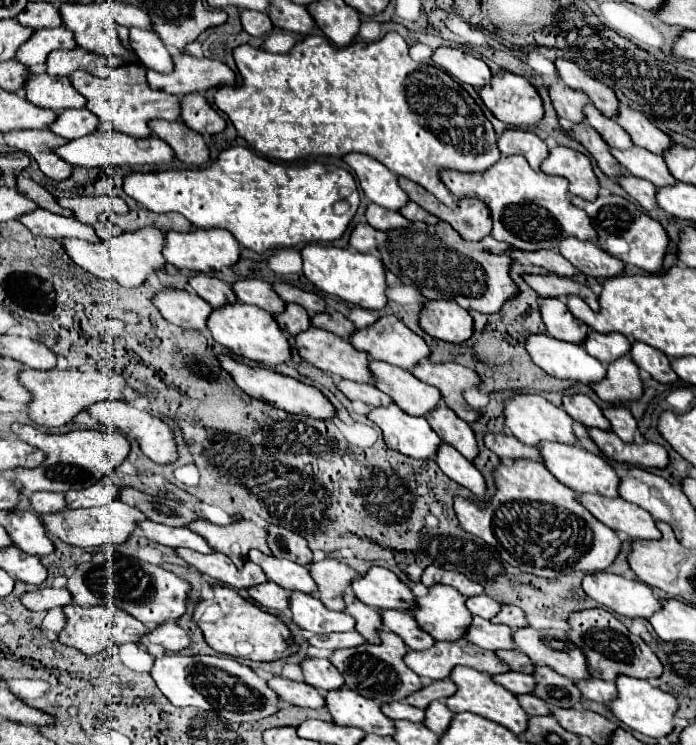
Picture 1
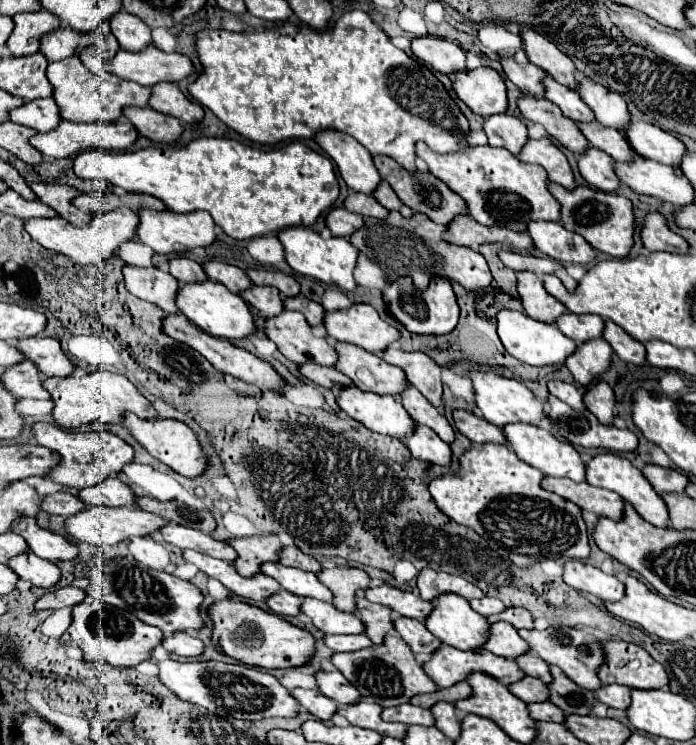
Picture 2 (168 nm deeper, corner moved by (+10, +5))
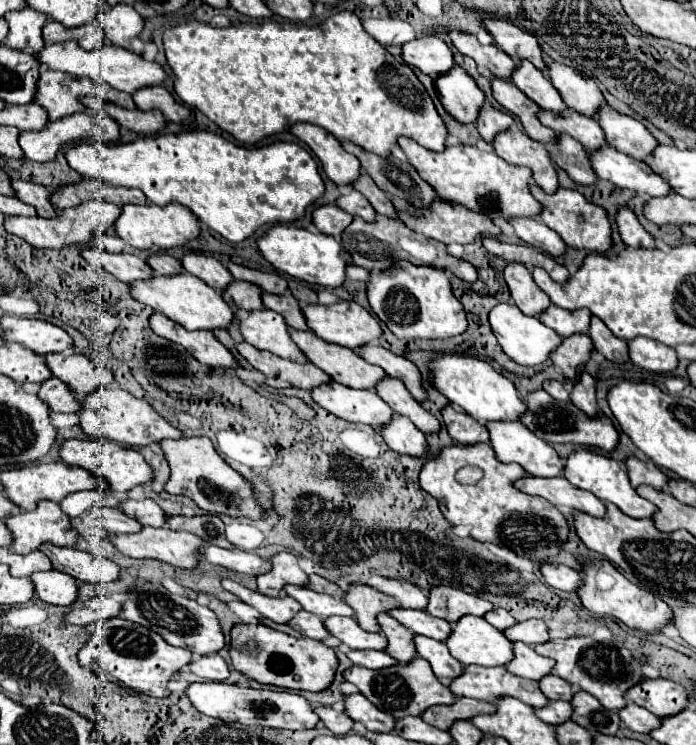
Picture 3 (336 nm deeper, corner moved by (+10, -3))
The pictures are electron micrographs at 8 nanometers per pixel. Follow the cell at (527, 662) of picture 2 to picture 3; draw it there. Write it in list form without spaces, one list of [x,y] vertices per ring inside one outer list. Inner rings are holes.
[[[547,675],[539,681],[539,687],[547,699],[561,699],[561,701],[571,701],[573,699],[573,687],[565,683],[561,677]]]

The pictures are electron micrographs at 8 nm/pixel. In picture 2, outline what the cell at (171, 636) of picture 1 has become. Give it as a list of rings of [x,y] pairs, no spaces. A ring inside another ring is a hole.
[[[171,633],[165,635],[161,645],[175,655],[181,657],[197,657],[203,651],[203,643],[193,633]]]

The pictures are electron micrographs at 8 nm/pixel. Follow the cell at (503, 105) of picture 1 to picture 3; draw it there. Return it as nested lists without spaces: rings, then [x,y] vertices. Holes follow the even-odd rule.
[[[455,65],[449,73],[437,77],[435,89],[441,105],[451,117],[461,123],[475,123],[485,95],[459,65]]]

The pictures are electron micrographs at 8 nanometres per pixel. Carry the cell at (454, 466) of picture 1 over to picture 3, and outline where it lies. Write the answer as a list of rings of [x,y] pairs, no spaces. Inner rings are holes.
[[[393,415],[389,423],[381,427],[381,437],[383,441],[397,453],[401,455],[411,455],[411,457],[421,457],[429,451],[425,435],[407,419],[401,415]]]

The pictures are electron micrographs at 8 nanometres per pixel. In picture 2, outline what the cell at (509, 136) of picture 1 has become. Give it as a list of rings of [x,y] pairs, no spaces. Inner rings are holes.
[[[507,113],[487,117],[483,123],[483,131],[489,137],[489,145],[503,147],[513,155],[517,155],[525,147],[525,141],[529,139],[527,127]]]

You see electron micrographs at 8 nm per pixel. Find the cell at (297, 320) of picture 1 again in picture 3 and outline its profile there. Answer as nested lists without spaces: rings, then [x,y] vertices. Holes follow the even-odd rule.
[[[231,281],[227,289],[223,289],[223,299],[229,303],[235,303],[239,309],[257,311],[263,307],[261,301],[261,289],[247,281]]]

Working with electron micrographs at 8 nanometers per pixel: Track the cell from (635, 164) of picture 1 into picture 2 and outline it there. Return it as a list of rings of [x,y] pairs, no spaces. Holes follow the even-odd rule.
[[[579,123],[579,129],[585,133],[589,143],[607,155],[611,155],[617,163],[633,161],[635,153],[629,149],[629,143],[625,141],[625,135],[619,133],[617,129],[603,127],[601,123]]]

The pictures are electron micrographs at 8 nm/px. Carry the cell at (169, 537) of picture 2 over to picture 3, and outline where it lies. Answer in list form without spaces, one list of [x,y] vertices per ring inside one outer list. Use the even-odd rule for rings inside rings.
[[[205,543],[205,547],[201,549],[201,555],[209,563],[217,563],[231,571],[239,571],[239,573],[247,573],[247,575],[255,575],[255,577],[261,573],[267,573],[271,569],[269,559],[239,551],[239,549],[221,549],[211,543]]]

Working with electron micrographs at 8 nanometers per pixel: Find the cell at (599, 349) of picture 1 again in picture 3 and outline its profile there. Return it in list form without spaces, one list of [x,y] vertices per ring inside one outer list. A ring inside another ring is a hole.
[[[549,305],[549,307],[539,315],[539,319],[543,321],[543,325],[551,327],[557,335],[569,337],[569,335],[573,335],[573,333],[587,333],[591,313],[589,313],[589,309],[567,311],[567,309],[561,309],[561,307],[557,307],[557,305]]]

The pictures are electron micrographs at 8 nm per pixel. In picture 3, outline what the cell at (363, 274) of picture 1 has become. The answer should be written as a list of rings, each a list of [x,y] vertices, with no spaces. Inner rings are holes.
[[[273,225],[273,229],[267,229],[265,235],[257,239],[257,247],[275,269],[295,279],[323,287],[339,287],[345,281],[347,263],[341,257],[341,245],[331,235],[311,233],[295,225]]]

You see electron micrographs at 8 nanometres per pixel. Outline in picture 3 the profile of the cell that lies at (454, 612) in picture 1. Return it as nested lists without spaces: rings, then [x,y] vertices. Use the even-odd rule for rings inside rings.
[[[461,617],[445,645],[463,665],[507,665],[513,659],[513,643],[483,617]]]

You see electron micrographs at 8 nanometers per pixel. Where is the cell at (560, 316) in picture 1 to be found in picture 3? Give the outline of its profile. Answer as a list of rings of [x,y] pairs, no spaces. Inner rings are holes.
[[[507,263],[503,269],[505,283],[509,287],[513,303],[525,313],[525,315],[539,315],[551,301],[541,289],[537,289],[531,271],[521,263]]]

